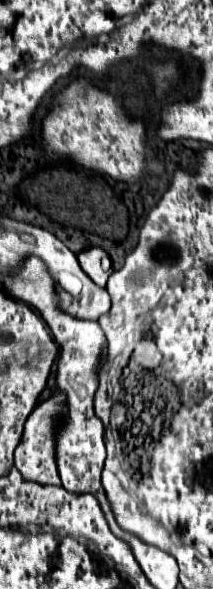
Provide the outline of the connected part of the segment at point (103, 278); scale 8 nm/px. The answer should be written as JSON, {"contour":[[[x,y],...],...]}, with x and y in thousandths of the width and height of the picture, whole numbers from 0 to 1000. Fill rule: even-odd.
{"contour":[[[423,419],[423,423],[394,423],[366,430],[366,443],[376,443],[376,453],[394,457],[394,463],[469,487],[498,484],[516,463],[526,463],[526,453],[498,447],[488,450],[488,440],[498,440],[498,426],[469,423],[469,419]]]}

